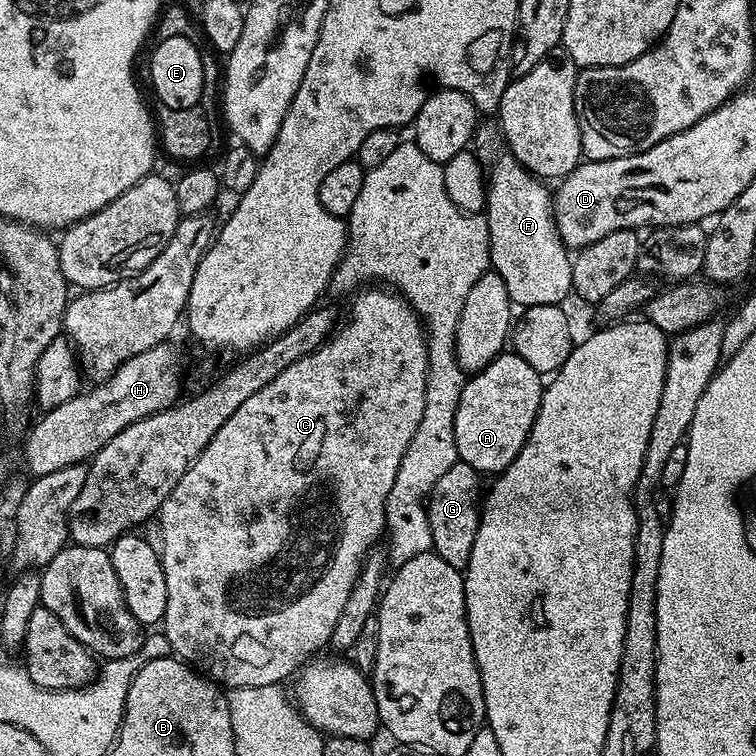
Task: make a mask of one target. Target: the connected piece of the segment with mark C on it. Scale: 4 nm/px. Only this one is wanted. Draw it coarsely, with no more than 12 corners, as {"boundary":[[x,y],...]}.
{"boundary":[[380,286],[162,502],[162,630],[291,677],[385,531],[428,342]]}

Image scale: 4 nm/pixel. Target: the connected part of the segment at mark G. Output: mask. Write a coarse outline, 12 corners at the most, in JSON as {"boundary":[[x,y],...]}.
{"boundary":[[457,459],[425,505],[433,551],[468,567],[479,472]]}

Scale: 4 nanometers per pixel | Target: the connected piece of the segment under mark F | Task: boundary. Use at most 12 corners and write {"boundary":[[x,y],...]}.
{"boundary":[[481,123],[491,271],[521,309],[563,305],[553,193]]}

